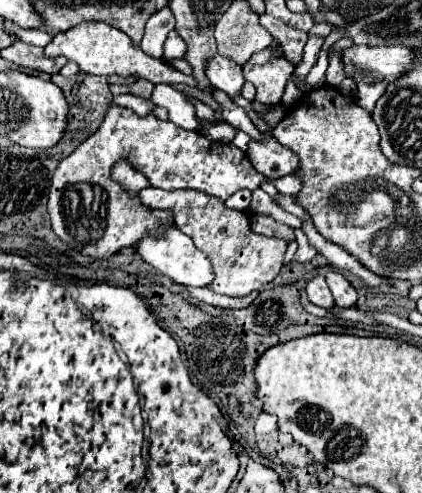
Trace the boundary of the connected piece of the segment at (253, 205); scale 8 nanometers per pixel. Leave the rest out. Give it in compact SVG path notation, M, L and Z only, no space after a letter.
M254 189L254 191L252 191L252 201L250 201L250 207L248 207L248 209L250 209L252 213L256 213L256 215L268 215L268 217L276 219L278 223L284 223L284 225L288 225L288 227L292 227L292 229L302 227L302 221L300 221L298 217L290 215L288 211L284 211L278 203L272 201L270 195L268 195L266 191L262 191L262 189Z

